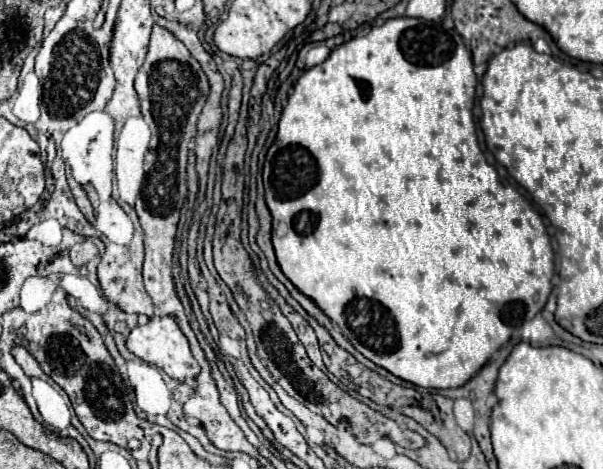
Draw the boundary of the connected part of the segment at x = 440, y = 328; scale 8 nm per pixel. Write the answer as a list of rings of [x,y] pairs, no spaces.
[[[410,17],[388,19],[384,25],[372,27],[368,35],[354,37],[334,47],[322,65],[306,69],[298,77],[294,93],[288,97],[288,105],[278,121],[278,133],[266,153],[262,171],[264,199],[272,213],[272,245],[282,273],[342,329],[344,337],[348,337],[366,359],[392,375],[426,389],[452,389],[464,385],[480,371],[490,355],[510,339],[514,327],[520,327],[544,309],[552,291],[554,251],[542,217],[514,187],[498,177],[496,169],[486,163],[478,147],[476,125],[472,121],[476,83],[470,51],[454,29],[446,31],[436,23]]]

